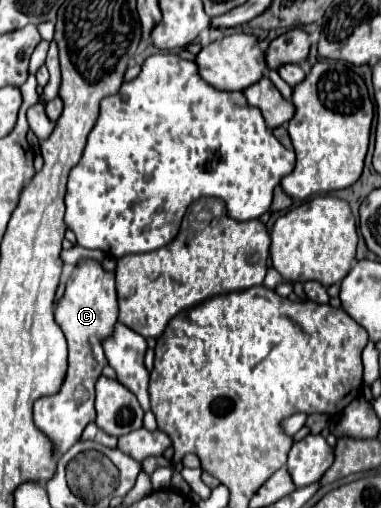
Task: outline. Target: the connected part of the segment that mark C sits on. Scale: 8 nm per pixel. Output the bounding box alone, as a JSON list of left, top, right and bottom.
[34,259,118,453]

